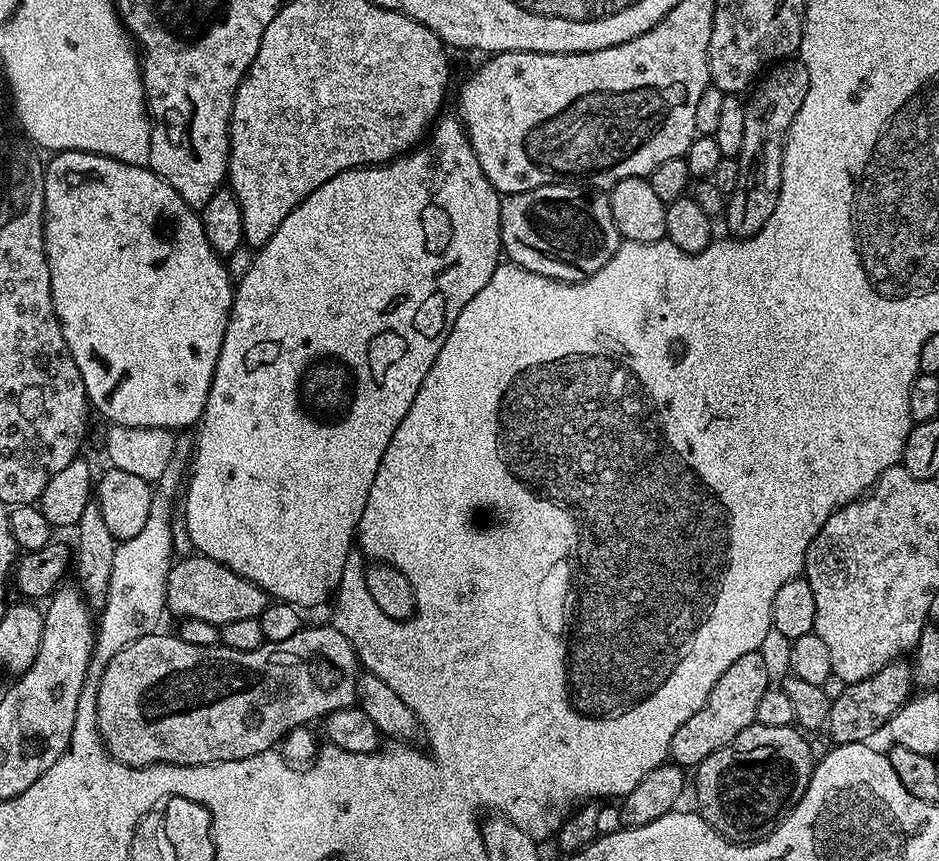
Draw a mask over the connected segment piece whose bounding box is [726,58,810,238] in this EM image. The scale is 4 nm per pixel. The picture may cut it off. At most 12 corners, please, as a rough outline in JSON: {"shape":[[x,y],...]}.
{"shape":[[769,67],[744,105],[733,237],[758,234],[780,204],[784,144],[810,74]]}

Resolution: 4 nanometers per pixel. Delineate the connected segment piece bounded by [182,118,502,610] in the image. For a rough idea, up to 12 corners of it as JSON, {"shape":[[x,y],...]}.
{"shape":[[456,118],[235,285],[183,531],[327,605],[501,263]]}

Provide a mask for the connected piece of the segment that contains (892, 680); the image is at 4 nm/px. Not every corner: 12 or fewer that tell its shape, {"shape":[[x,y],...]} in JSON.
{"shape":[[904,658],[845,684],[827,739],[863,744],[883,733],[913,692]]}

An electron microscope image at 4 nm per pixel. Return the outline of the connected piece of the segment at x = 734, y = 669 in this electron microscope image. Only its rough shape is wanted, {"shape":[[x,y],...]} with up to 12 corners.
{"shape":[[763,651],[742,654],[670,738],[684,770],[756,723]]}

